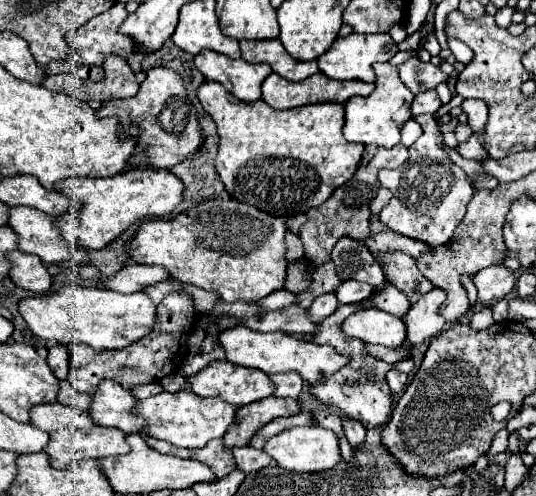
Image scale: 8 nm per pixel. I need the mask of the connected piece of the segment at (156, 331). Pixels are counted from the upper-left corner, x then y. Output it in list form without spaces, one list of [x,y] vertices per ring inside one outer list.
[[[173,292],[163,298],[163,302],[157,306],[155,324],[149,336],[121,348],[121,350],[95,350],[87,344],[69,344],[69,382],[85,394],[91,394],[95,386],[109,378],[119,382],[123,388],[133,388],[147,382],[159,382],[161,378],[175,374],[181,370],[185,358],[187,358],[187,338],[195,326],[197,310],[193,300],[185,292]]]

